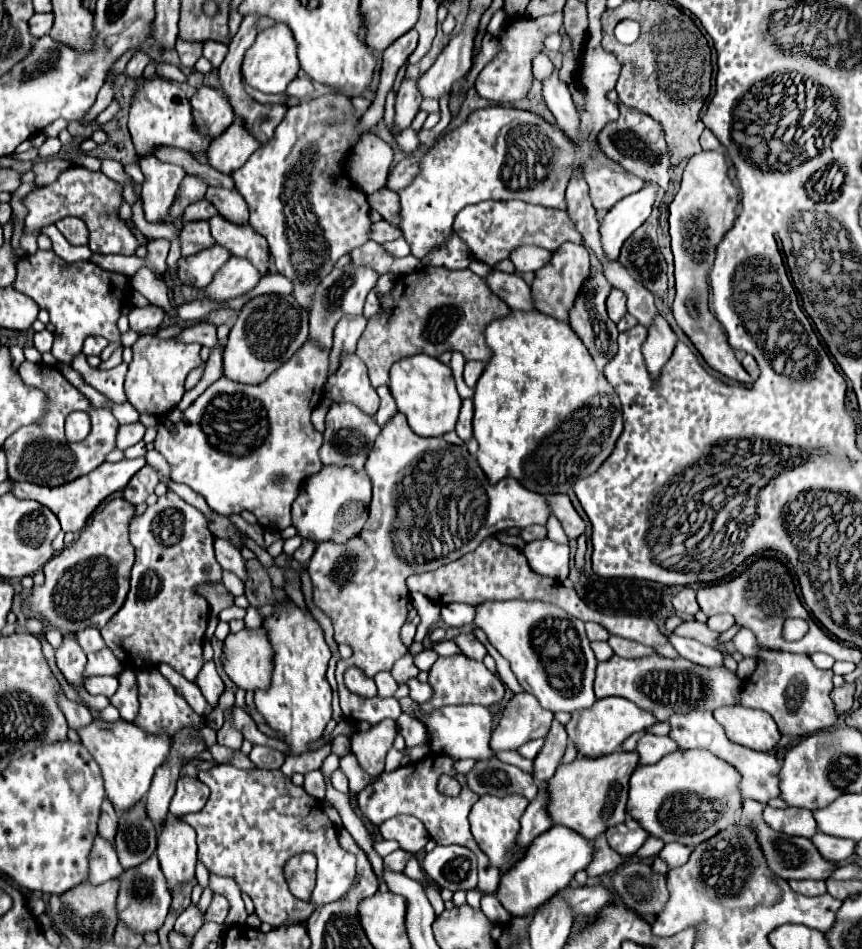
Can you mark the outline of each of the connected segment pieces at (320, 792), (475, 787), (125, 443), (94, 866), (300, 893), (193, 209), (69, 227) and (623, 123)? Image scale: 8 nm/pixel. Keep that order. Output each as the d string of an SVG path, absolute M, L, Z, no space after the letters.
M319 770L307 772L307 774L305 774L303 788L305 788L313 798L323 800L323 798L325 798L325 780L323 780L323 774L321 774Z
M491 758L491 760L477 760L477 762L475 762L475 766L473 766L473 770L471 770L471 772L467 772L467 774L465 774L465 778L467 778L467 786L469 786L475 794L479 794L479 796L489 794L489 792L491 792L493 796L523 794L523 796L527 796L529 800L537 796L537 784L533 782L533 776L531 776L531 774L527 774L527 772L519 770L517 766L503 764L503 762L501 762L501 760L497 760L497 758Z
M141 422L121 426L119 434L117 434L117 448L125 450L125 448L137 444L139 440L143 440L143 434L145 434L145 426Z
M97 834L93 840L93 850L89 854L89 880L93 884L101 884L105 880L119 876L121 872L123 868L119 866L113 844Z
M299 854L291 858L291 862L287 862L285 878L289 882L289 888L303 902L309 902L315 888L315 866L317 862L313 854Z
M199 200L185 210L181 222L187 224L187 222L195 222L195 220L211 220L215 214L217 214L215 206L211 206L207 200Z
M63 218L55 224L59 228L59 232L71 242L71 244L87 244L89 242L89 230L85 226L83 220L79 218Z
M619 108L619 112L621 112L621 116L615 122L609 122L607 126L603 126L603 130L597 136L601 150L611 160L621 164L627 172L639 176L641 180L657 182L661 188L667 190L667 182L669 182L667 142L663 138L663 130L661 130L659 122L655 122L651 116L647 116L647 114L643 116L631 108Z

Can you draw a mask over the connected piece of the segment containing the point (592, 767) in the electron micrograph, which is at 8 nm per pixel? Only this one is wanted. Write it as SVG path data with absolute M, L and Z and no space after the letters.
M617 750L615 754L599 758L577 756L571 764L561 764L555 776L547 782L547 814L551 822L567 826L581 834L585 840L595 840L607 828L625 820L629 778L637 768L637 754Z

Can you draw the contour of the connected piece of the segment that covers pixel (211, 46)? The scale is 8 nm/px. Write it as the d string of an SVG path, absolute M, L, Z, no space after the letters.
M207 40L207 42L205 42L203 56L205 56L205 58L207 58L215 68L219 68L219 66L221 66L221 62L223 62L225 54L227 54L227 46L225 46L225 44L215 42L215 40Z

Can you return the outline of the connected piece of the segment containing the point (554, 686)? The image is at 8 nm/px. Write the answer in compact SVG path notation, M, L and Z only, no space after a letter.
M487 600L479 606L475 606L475 620L473 624L481 628L487 636L487 640L495 646L495 650L509 660L513 674L517 676L519 684L525 692L533 694L539 704L551 712L575 712L589 708L597 698L593 694L593 678L595 678L595 666L597 660L591 652L589 638L585 634L585 624L579 618L571 618L565 610L549 604L549 602L523 602L523 600Z

